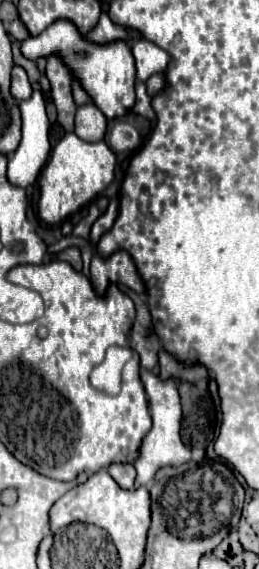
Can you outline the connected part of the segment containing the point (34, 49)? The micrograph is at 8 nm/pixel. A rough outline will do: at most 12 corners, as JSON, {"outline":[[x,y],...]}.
{"outline":[[57,19],[27,37],[29,61],[57,55],[107,119],[135,105],[127,41],[93,43]]}

